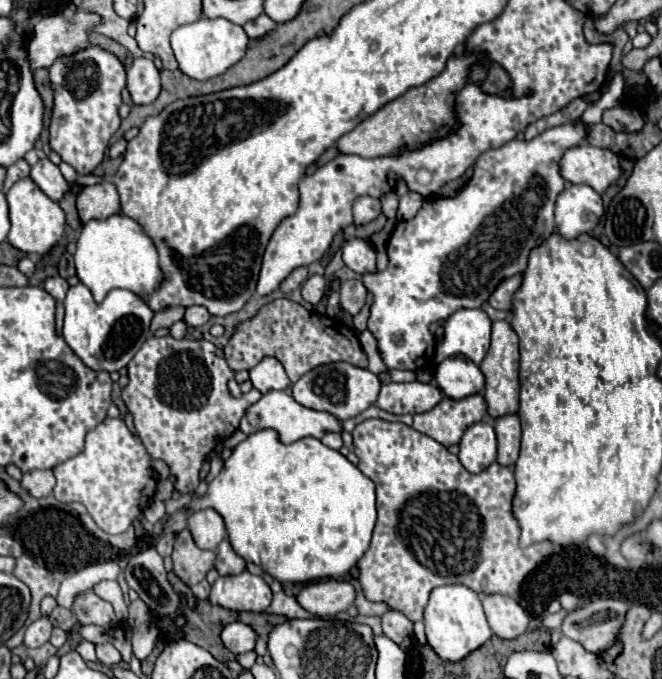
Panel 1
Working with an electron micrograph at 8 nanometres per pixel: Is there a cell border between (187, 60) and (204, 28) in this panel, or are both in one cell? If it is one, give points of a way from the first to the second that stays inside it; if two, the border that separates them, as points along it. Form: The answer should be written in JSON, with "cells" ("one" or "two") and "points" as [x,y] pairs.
{"cells":"one","points":[[191,44]]}

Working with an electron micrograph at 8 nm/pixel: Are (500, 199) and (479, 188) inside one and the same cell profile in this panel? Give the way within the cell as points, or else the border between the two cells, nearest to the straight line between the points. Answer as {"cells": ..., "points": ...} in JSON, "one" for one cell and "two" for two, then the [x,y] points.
{"cells":"one","points":[[486,201]]}

